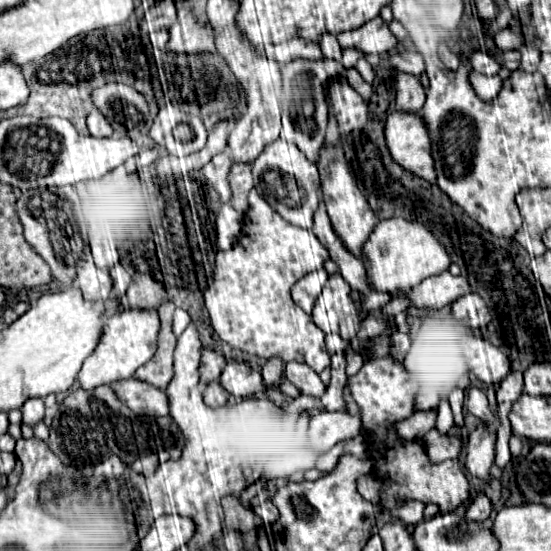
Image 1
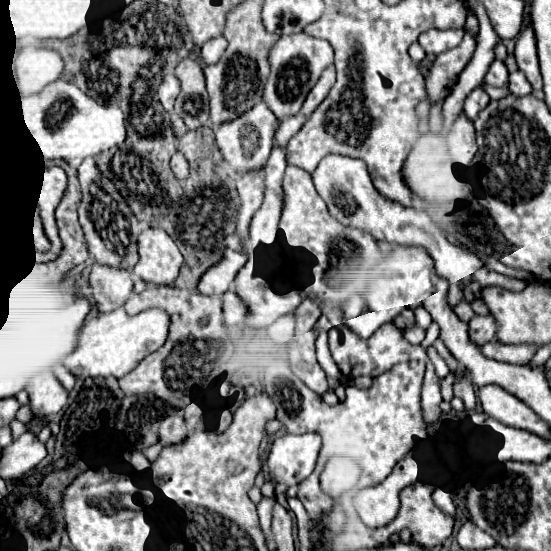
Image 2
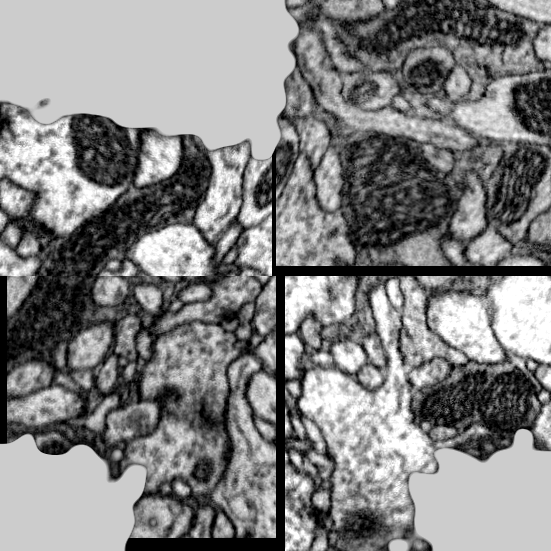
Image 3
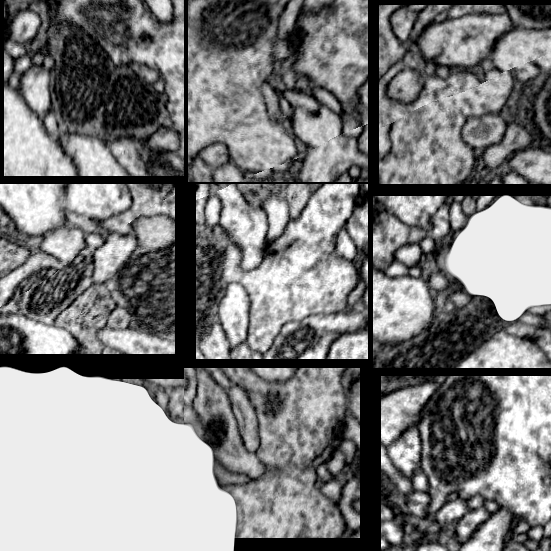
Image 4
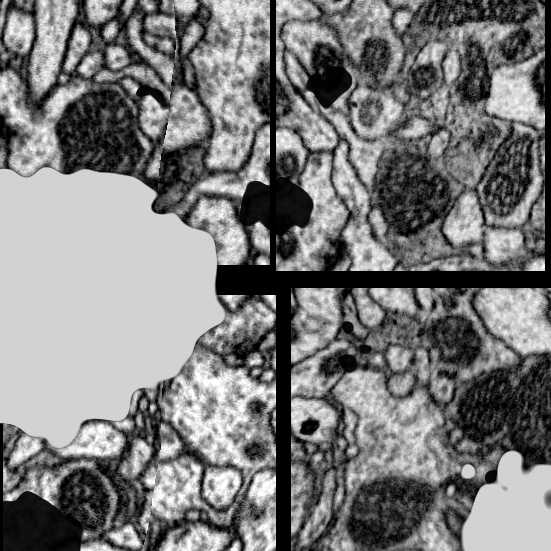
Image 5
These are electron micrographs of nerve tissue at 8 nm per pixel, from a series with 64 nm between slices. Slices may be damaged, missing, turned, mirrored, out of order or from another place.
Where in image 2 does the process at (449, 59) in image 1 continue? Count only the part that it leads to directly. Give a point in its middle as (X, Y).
(518, 86)

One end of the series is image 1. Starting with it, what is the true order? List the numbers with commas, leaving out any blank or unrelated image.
1, 3, 4, 5, 2

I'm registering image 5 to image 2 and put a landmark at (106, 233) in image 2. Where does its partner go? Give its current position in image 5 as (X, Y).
(511, 202)

